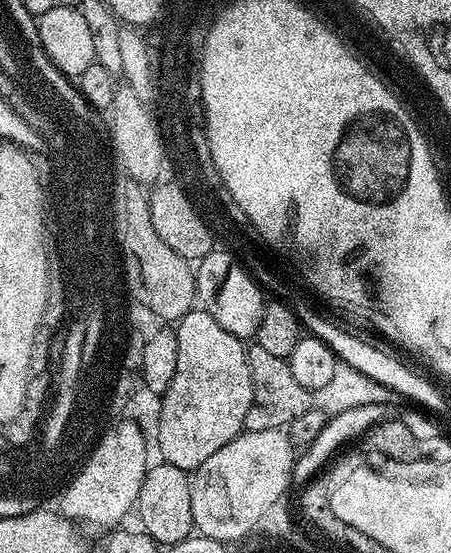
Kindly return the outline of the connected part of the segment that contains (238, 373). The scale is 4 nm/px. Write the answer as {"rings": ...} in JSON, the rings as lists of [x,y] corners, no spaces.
{"rings":[[[192,309],[174,328],[177,337],[177,373],[163,394],[159,409],[159,451],[162,462],[193,473],[221,445],[229,445],[245,430],[245,413],[253,401],[244,340],[221,329],[205,309]]]}

